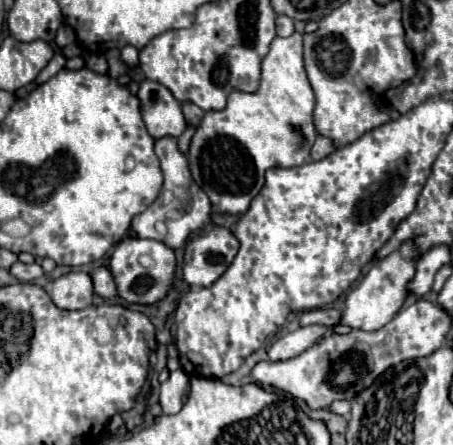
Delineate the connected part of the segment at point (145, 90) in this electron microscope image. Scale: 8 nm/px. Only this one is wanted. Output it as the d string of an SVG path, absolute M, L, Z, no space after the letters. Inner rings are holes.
M143 80L137 92L141 100L143 122L153 138L163 136L181 136L187 122L181 112L181 104L173 98L173 94L159 82Z

